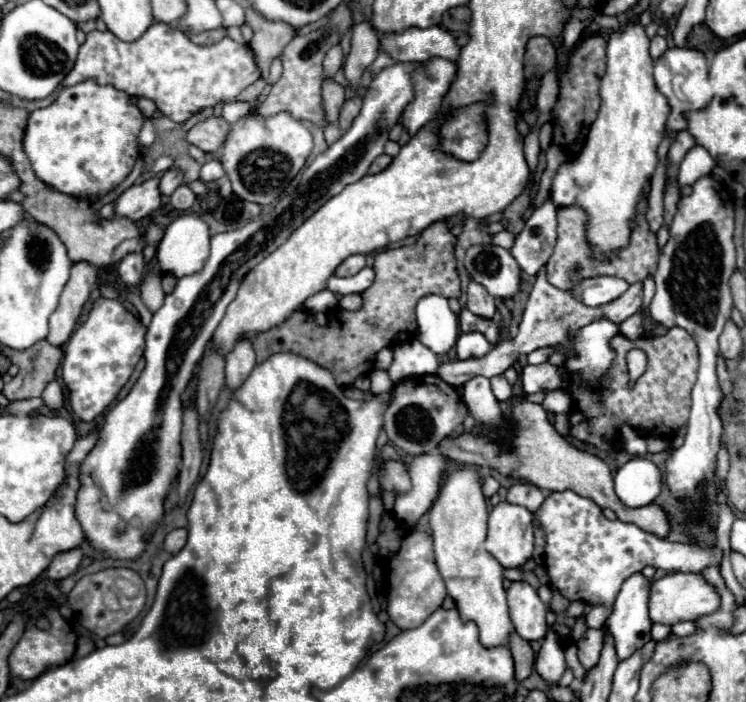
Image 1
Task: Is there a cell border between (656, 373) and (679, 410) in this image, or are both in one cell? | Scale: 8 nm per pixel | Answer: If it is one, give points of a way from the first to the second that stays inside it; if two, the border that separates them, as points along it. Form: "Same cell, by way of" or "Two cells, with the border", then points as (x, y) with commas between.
Same cell, by way of (666, 403)

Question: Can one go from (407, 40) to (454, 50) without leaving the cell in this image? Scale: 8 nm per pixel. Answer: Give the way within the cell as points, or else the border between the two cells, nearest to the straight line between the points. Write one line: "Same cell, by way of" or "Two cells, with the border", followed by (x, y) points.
Same cell, by way of (417, 42)

